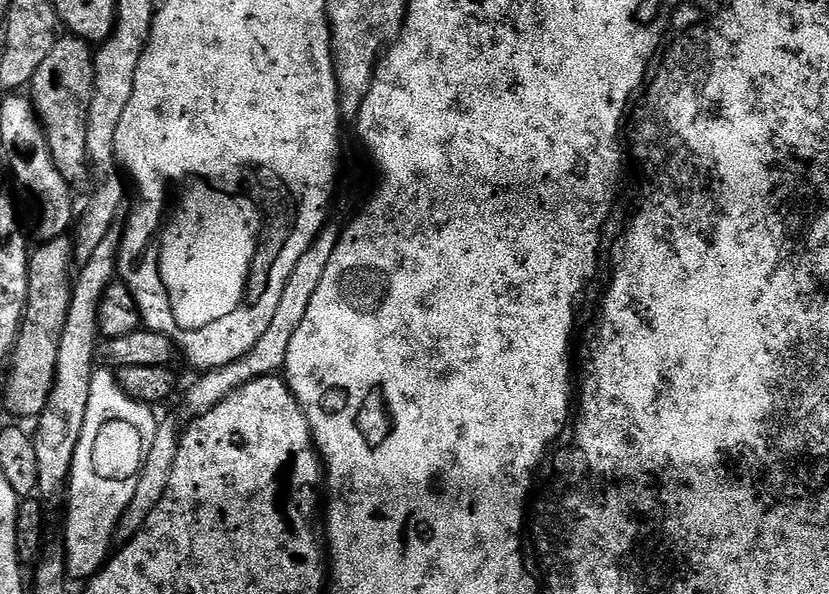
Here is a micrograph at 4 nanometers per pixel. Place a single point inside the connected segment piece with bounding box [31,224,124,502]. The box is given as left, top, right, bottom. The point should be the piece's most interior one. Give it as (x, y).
(58, 428)

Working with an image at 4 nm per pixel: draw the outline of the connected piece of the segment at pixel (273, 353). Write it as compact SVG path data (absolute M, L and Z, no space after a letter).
M329 221L316 236L315 241L308 248L306 254L299 259L297 266L290 278L287 279L286 287L282 292L281 301L274 312L274 319L266 328L266 334L255 343L251 351L234 363L228 363L224 367L213 368L209 372L201 373L198 380L189 388L184 398L184 408L190 418L209 413L214 406L225 400L234 390L257 380L260 377L271 376L283 371L286 362L286 354L289 353L290 341L294 333L306 318L306 312L310 306L310 299L314 296L318 283L325 276L326 265L334 254L337 242L340 240L341 225Z

